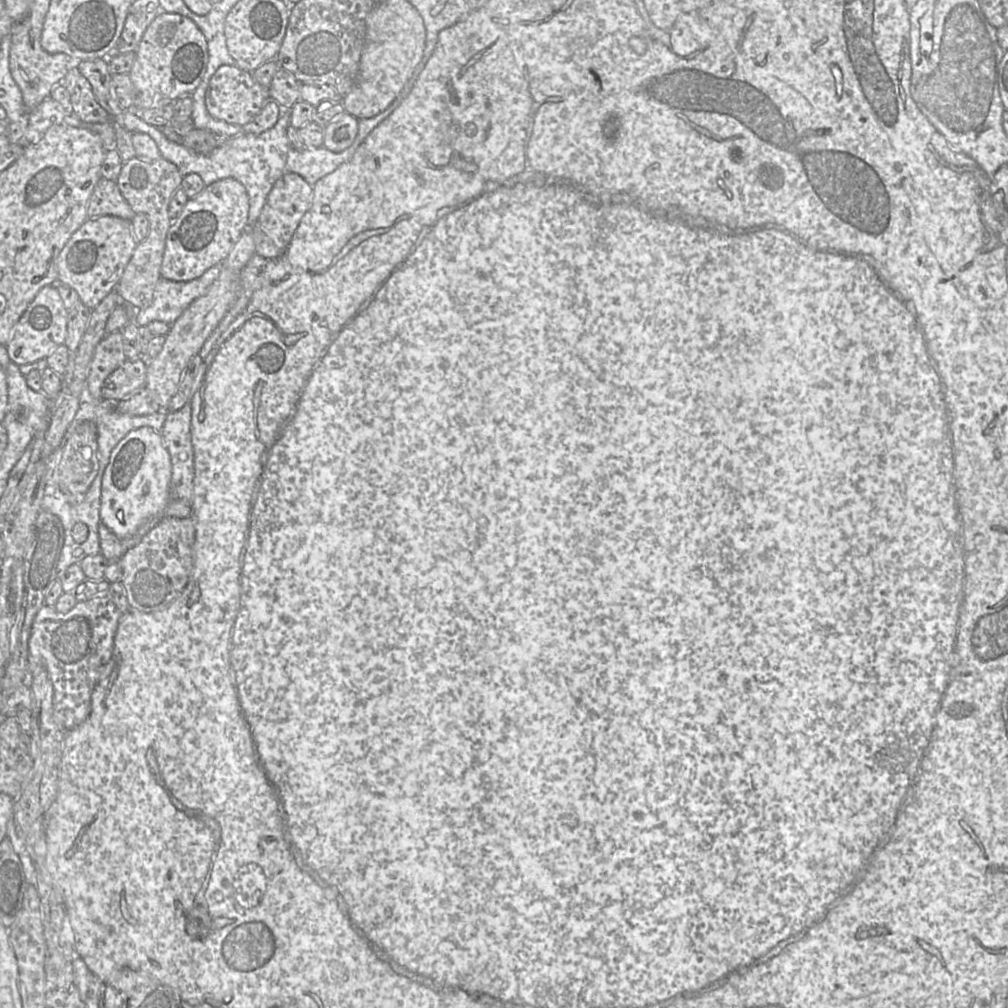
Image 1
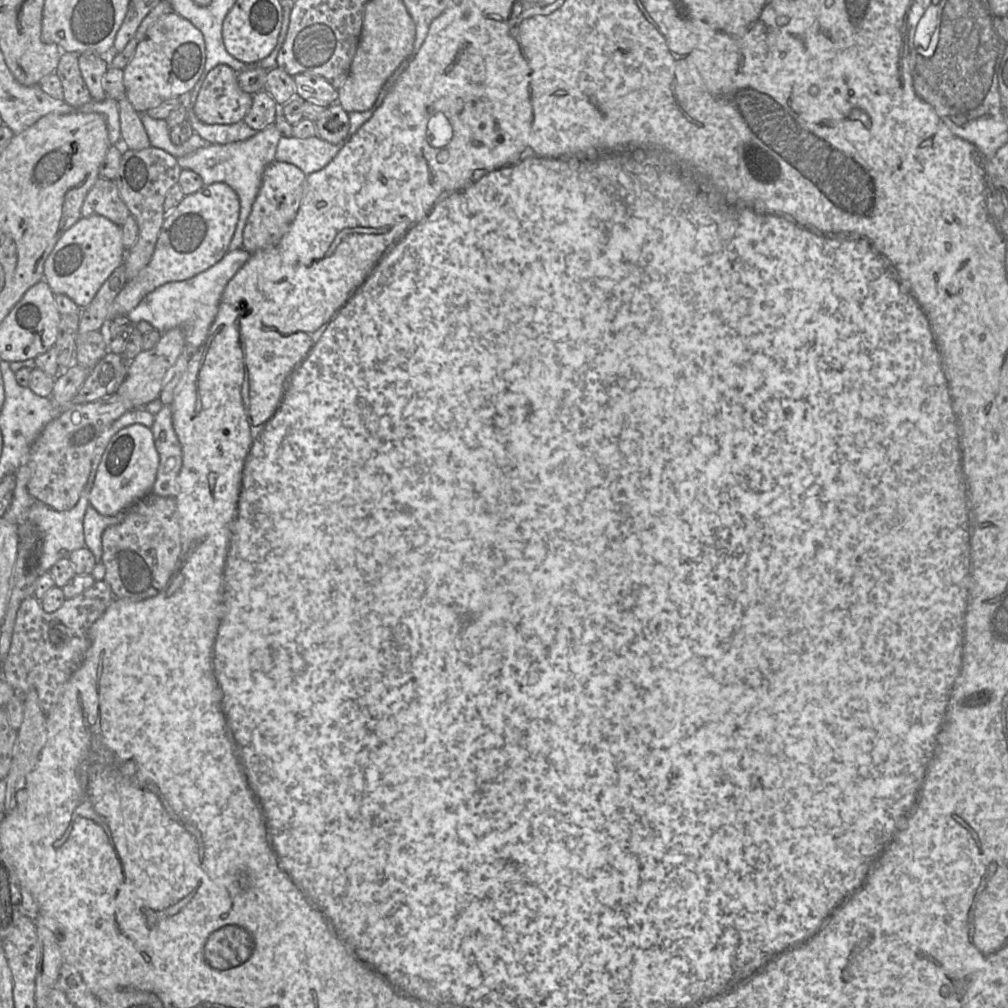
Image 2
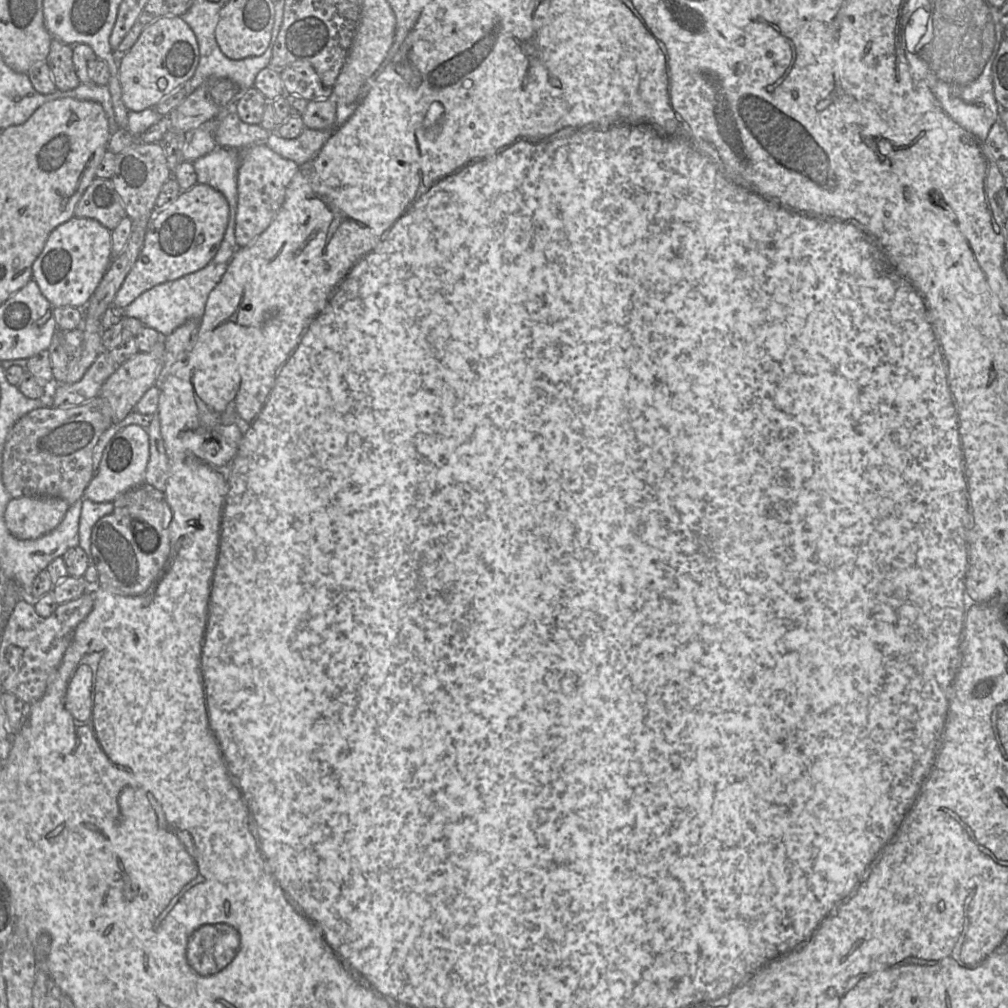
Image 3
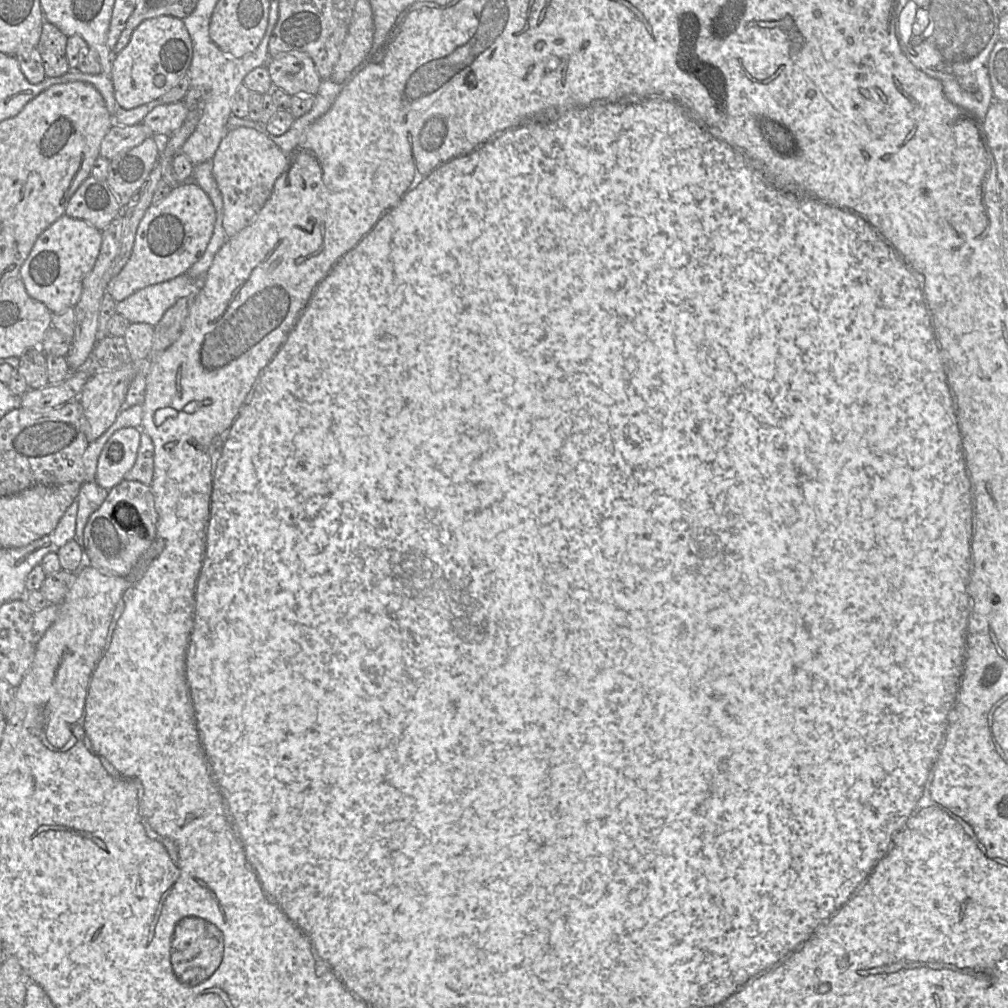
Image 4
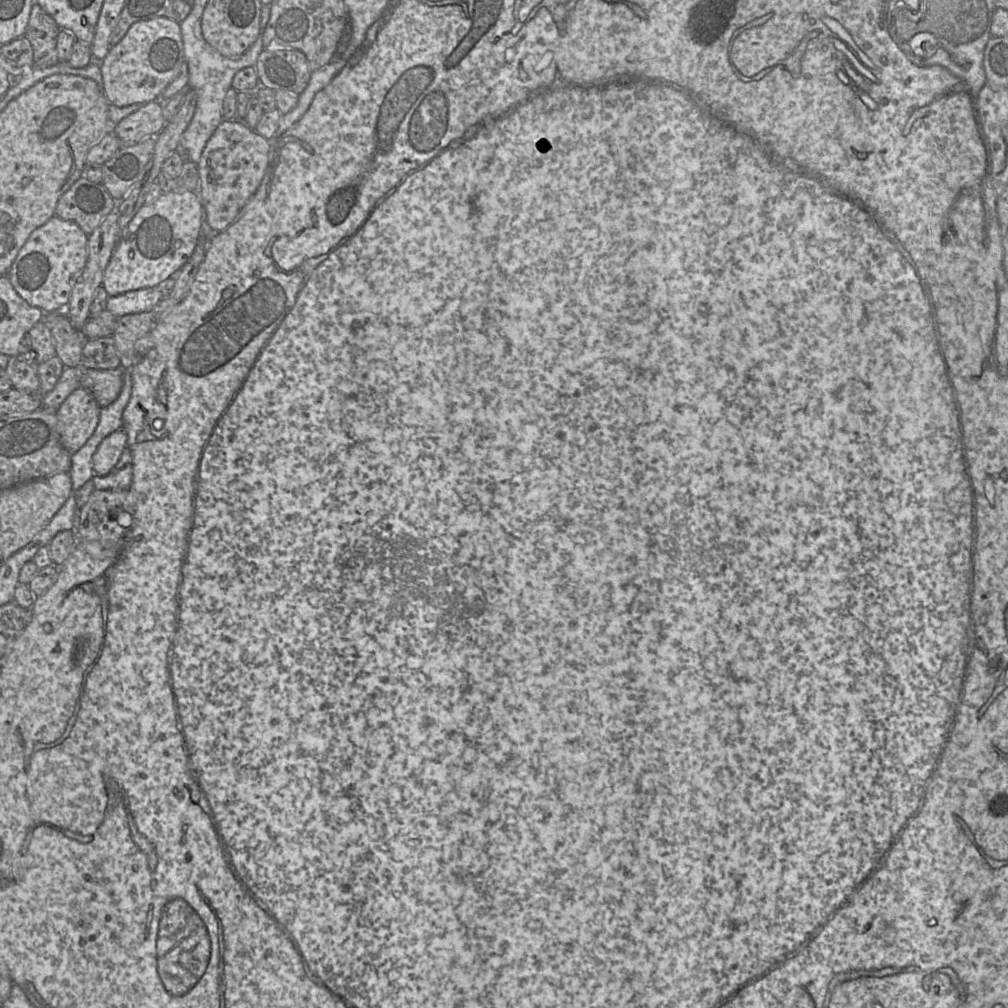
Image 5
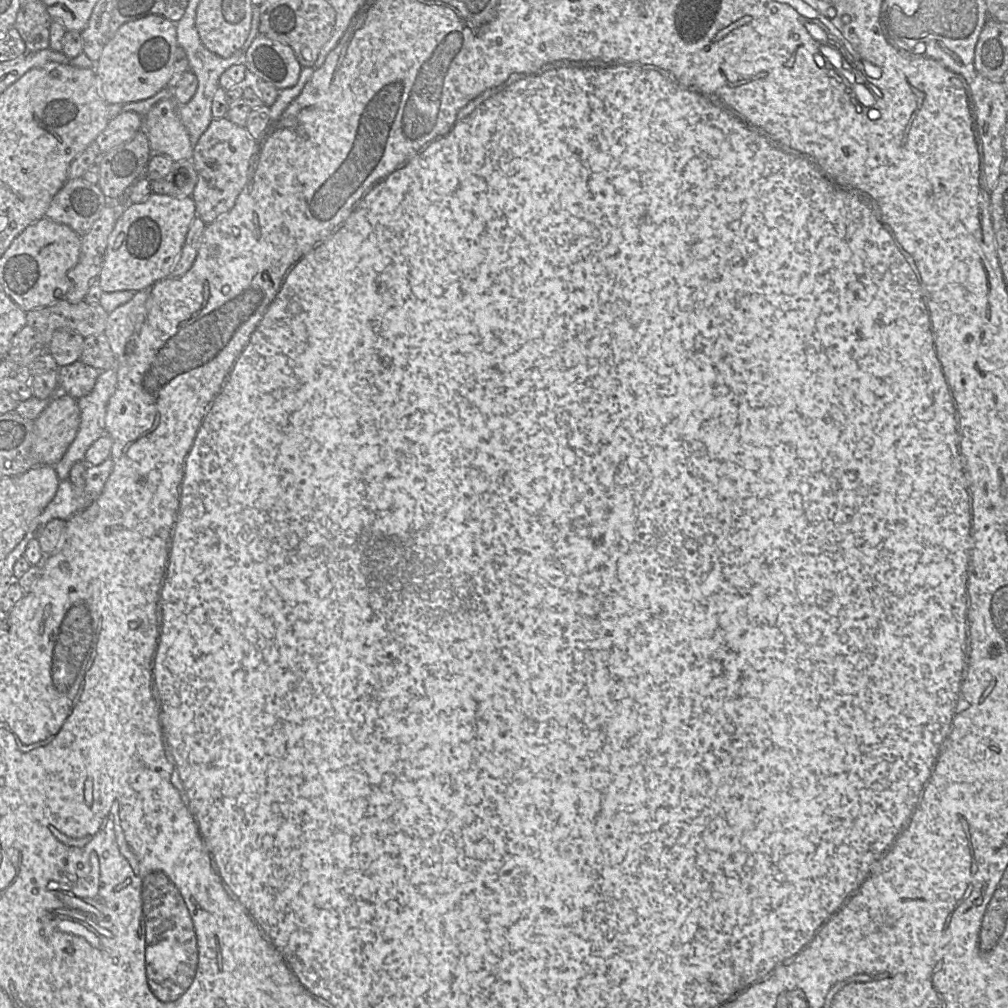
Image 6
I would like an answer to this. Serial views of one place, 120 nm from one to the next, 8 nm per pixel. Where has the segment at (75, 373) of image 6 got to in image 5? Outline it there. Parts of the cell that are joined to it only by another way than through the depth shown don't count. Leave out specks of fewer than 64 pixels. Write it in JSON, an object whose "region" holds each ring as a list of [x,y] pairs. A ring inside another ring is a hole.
{"region":[[[80,367],[80,387],[88,389],[100,407],[111,404],[119,396],[125,369],[88,369]]]}

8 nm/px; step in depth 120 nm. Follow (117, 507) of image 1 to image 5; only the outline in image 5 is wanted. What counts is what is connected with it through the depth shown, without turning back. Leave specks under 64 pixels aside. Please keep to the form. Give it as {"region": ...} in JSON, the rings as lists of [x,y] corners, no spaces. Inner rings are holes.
{"region":[[[122,429],[104,438],[92,456],[94,474],[101,476],[108,474],[117,464],[126,447],[127,434]]]}

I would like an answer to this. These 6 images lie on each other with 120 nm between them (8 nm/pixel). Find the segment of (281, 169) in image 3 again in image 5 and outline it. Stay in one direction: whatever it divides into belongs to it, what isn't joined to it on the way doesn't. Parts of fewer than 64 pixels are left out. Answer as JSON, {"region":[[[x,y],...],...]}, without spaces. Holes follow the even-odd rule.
{"region":[[[223,120],[208,140],[197,163],[199,170],[198,194],[205,212],[205,220],[214,232],[225,230],[241,214],[244,206],[257,191],[271,157],[271,142],[240,120]]]}

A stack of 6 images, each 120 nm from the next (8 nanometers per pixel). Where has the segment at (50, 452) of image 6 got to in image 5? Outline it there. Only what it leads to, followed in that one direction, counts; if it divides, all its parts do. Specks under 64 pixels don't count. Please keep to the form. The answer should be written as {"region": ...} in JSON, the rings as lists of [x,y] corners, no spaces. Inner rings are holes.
{"region":[[[79,387],[55,411],[60,442],[71,455],[94,433],[100,410],[94,395],[88,389]]]}

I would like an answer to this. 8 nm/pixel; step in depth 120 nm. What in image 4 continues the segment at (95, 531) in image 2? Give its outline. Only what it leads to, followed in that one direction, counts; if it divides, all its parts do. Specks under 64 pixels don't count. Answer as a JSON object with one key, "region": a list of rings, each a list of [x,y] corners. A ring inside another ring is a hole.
{"region":[[[95,481],[84,482],[76,497],[78,503],[76,514],[75,538],[83,549],[83,532],[90,515],[96,511],[107,497],[108,490],[99,486]]]}

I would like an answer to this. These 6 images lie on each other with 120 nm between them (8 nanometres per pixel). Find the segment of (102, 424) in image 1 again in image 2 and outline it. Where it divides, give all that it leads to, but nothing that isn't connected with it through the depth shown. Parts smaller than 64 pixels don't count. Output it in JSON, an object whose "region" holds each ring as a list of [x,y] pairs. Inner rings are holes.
{"region":[[[134,408],[124,413],[117,420],[112,422],[106,429],[104,429],[97,440],[97,444],[93,453],[92,468],[87,482],[91,483],[93,481],[103,453],[114,434],[116,434],[122,428],[135,423],[143,424],[146,427],[151,428],[154,423],[154,416],[155,414],[149,412],[145,408]]]}

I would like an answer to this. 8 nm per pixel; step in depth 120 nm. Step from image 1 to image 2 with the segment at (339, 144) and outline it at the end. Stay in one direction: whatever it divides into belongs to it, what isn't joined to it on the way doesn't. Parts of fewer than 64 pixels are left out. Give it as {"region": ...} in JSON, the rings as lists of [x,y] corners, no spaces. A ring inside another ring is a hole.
{"region":[[[339,103],[330,104],[315,125],[317,135],[330,143],[339,143],[349,137],[349,116]]]}

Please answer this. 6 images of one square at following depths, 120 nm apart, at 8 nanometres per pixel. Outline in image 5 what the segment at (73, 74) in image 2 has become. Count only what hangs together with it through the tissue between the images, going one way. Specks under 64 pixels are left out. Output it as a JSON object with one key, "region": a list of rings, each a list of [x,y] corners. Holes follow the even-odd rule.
{"region":[[[34,2],[24,36],[32,46],[35,67],[47,68],[59,62],[56,49],[59,31],[54,19]]]}

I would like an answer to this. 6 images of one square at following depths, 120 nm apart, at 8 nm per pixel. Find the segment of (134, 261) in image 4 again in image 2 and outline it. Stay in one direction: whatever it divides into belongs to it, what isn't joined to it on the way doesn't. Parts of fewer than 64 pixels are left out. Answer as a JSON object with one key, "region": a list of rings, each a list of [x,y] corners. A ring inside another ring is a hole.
{"region":[[[226,183],[204,185],[197,192],[185,195],[181,203],[166,213],[150,262],[139,274],[126,282],[116,296],[110,316],[128,315],[142,298],[157,287],[182,281],[207,270],[229,251],[240,215],[240,200]]]}

